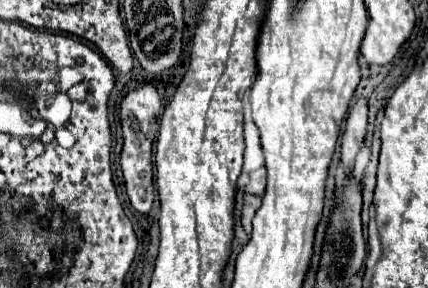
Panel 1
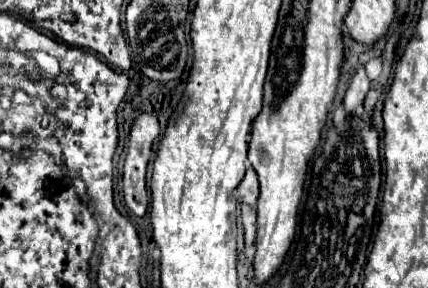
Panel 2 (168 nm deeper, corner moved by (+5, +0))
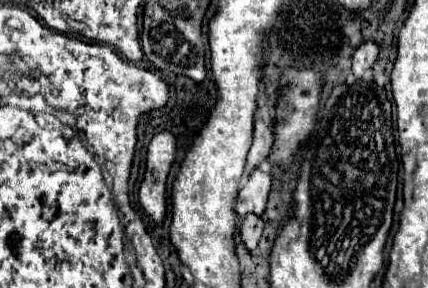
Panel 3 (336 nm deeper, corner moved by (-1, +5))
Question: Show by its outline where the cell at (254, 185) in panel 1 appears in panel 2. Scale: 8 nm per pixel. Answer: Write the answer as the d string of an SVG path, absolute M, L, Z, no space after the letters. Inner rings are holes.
M247 167L247 173L245 173L243 181L239 183L237 193L239 193L239 201L241 203L247 203L251 207L257 205L257 199L259 199L259 181L257 181L257 173L255 173L253 167Z

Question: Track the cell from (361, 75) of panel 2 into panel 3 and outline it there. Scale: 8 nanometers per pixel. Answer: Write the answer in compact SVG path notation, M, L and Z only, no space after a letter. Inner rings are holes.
M363 42L353 54L353 74L357 80L363 78L363 72L375 64L379 56L379 48L375 42Z

